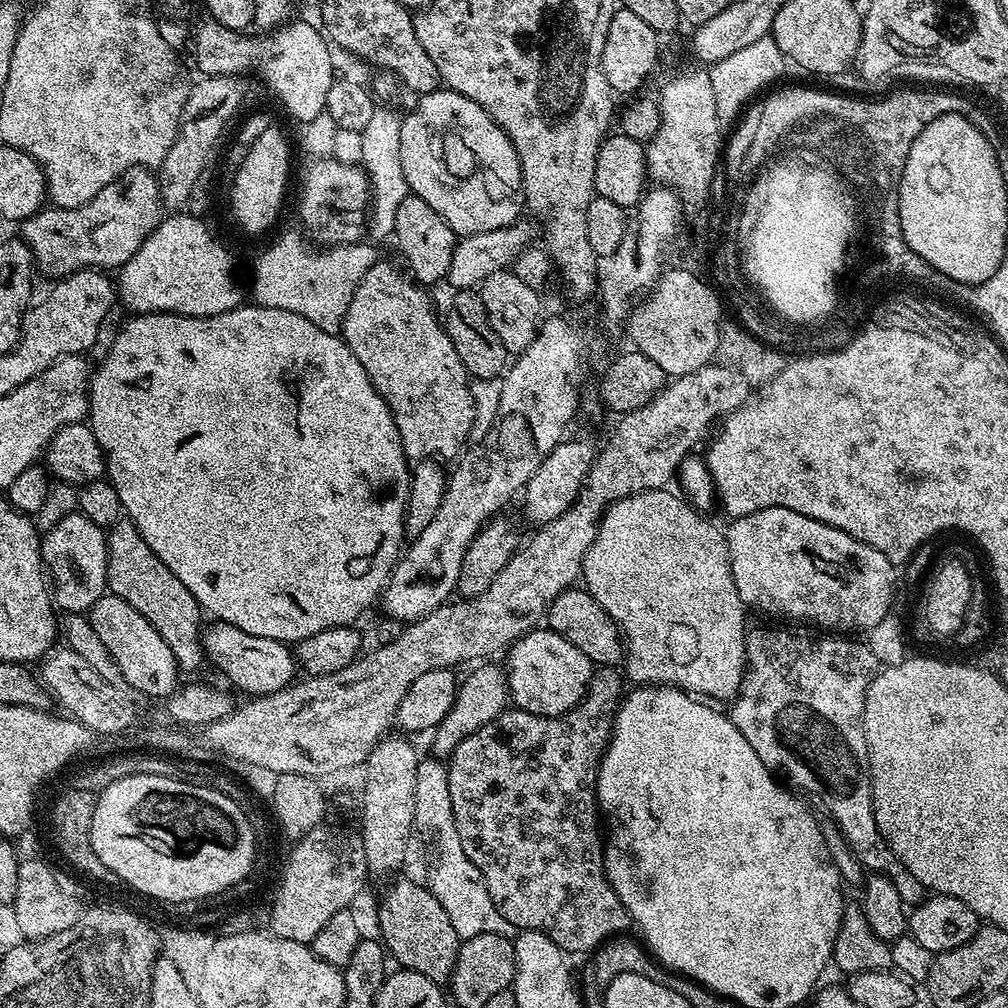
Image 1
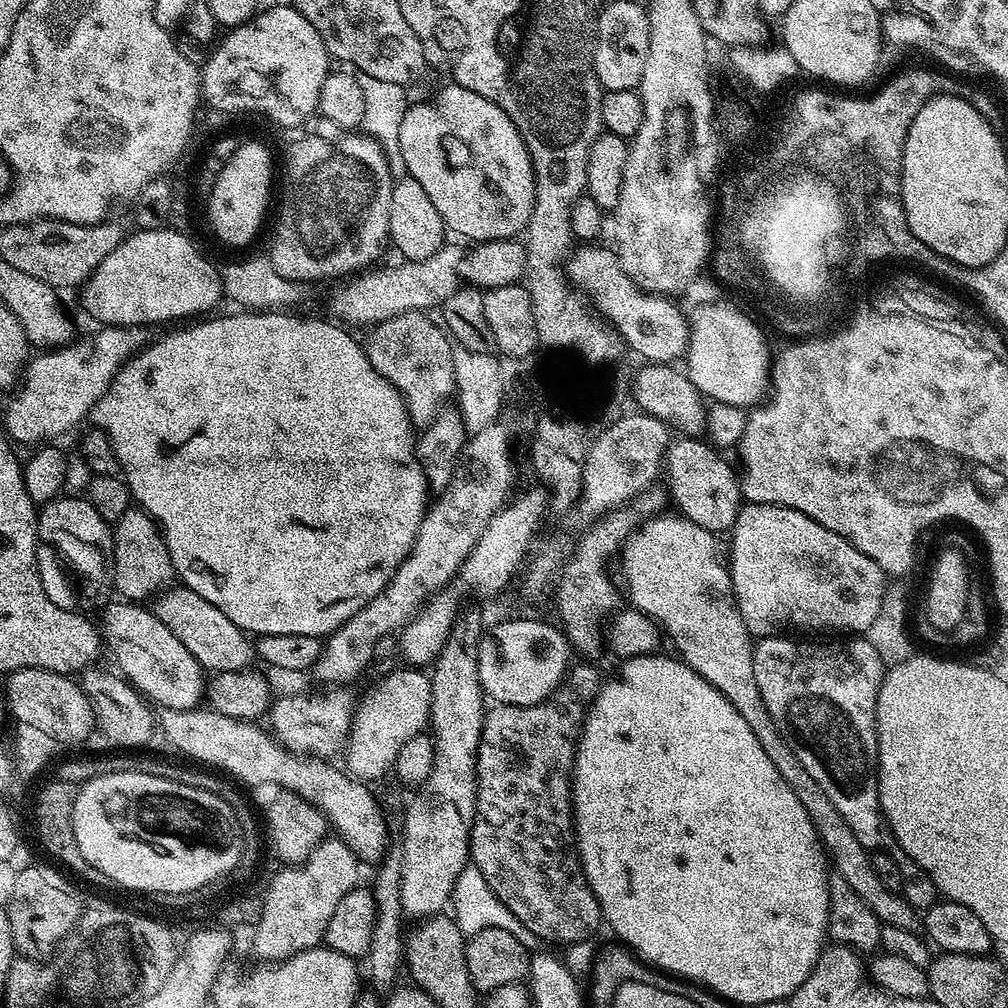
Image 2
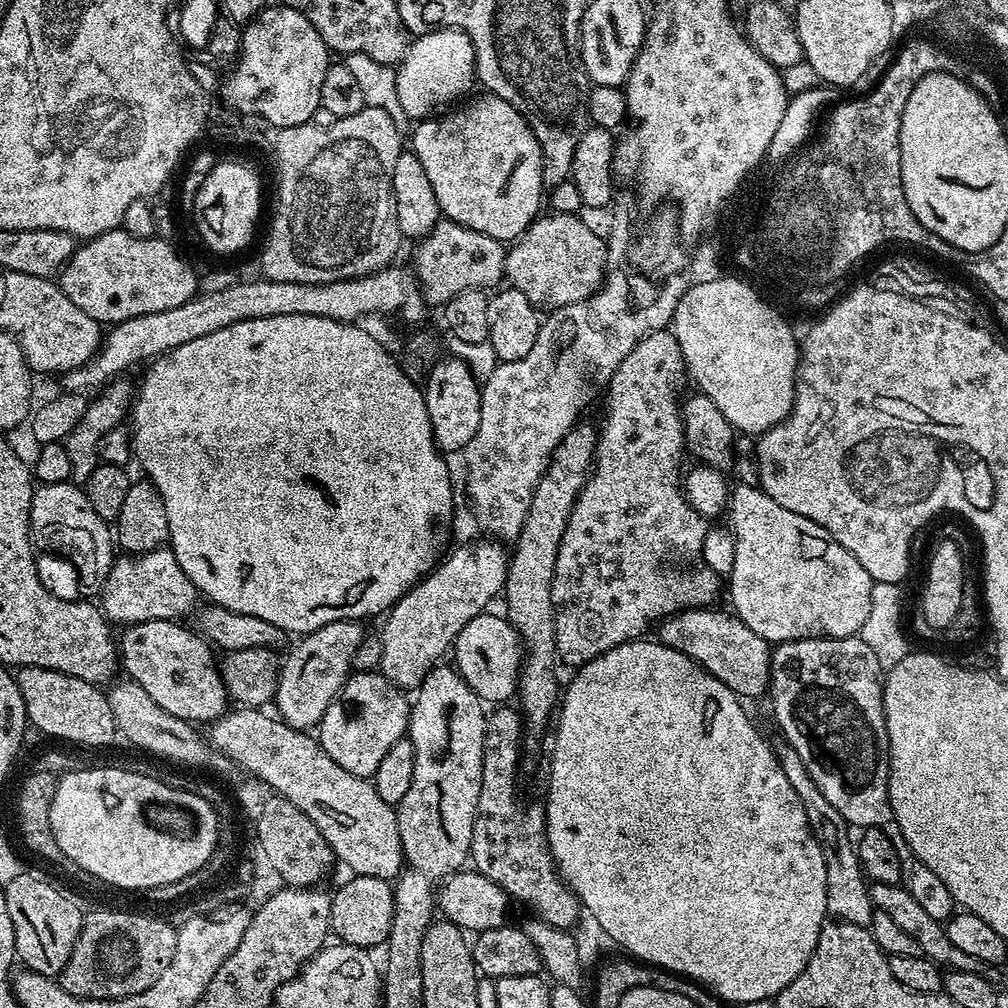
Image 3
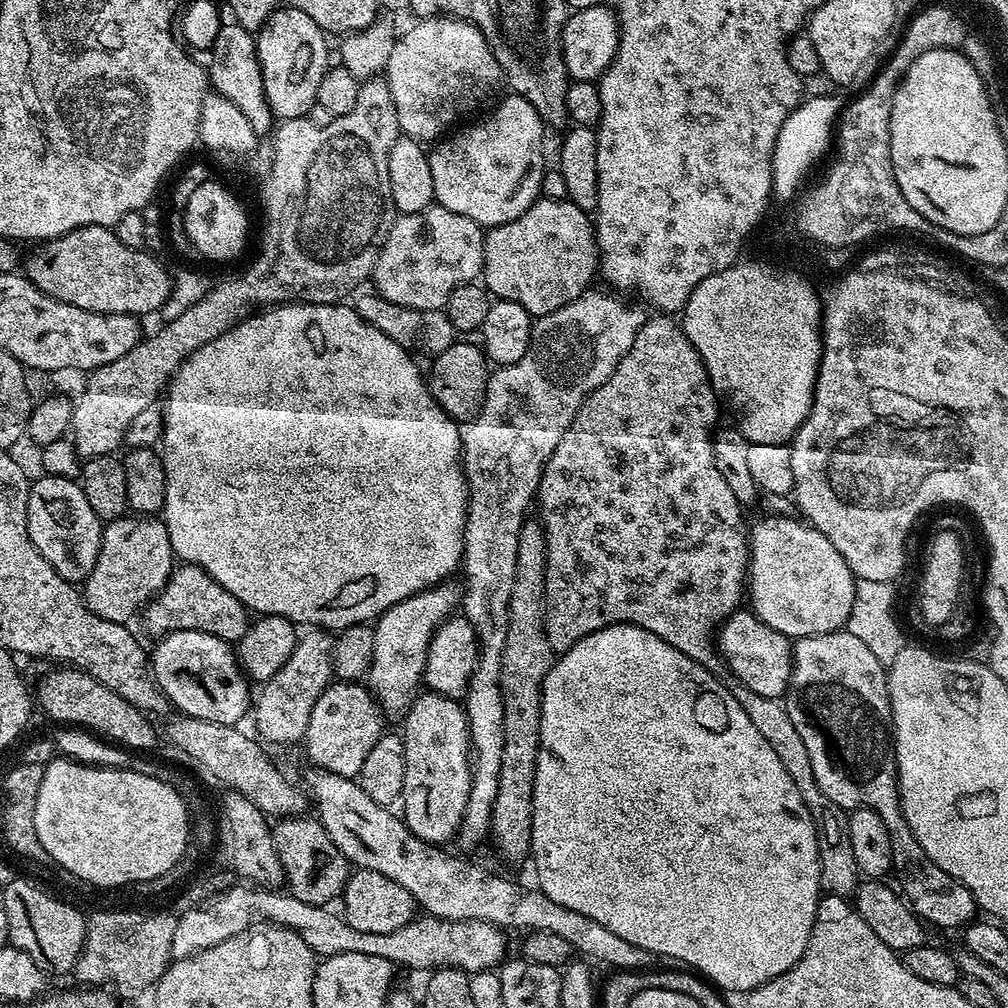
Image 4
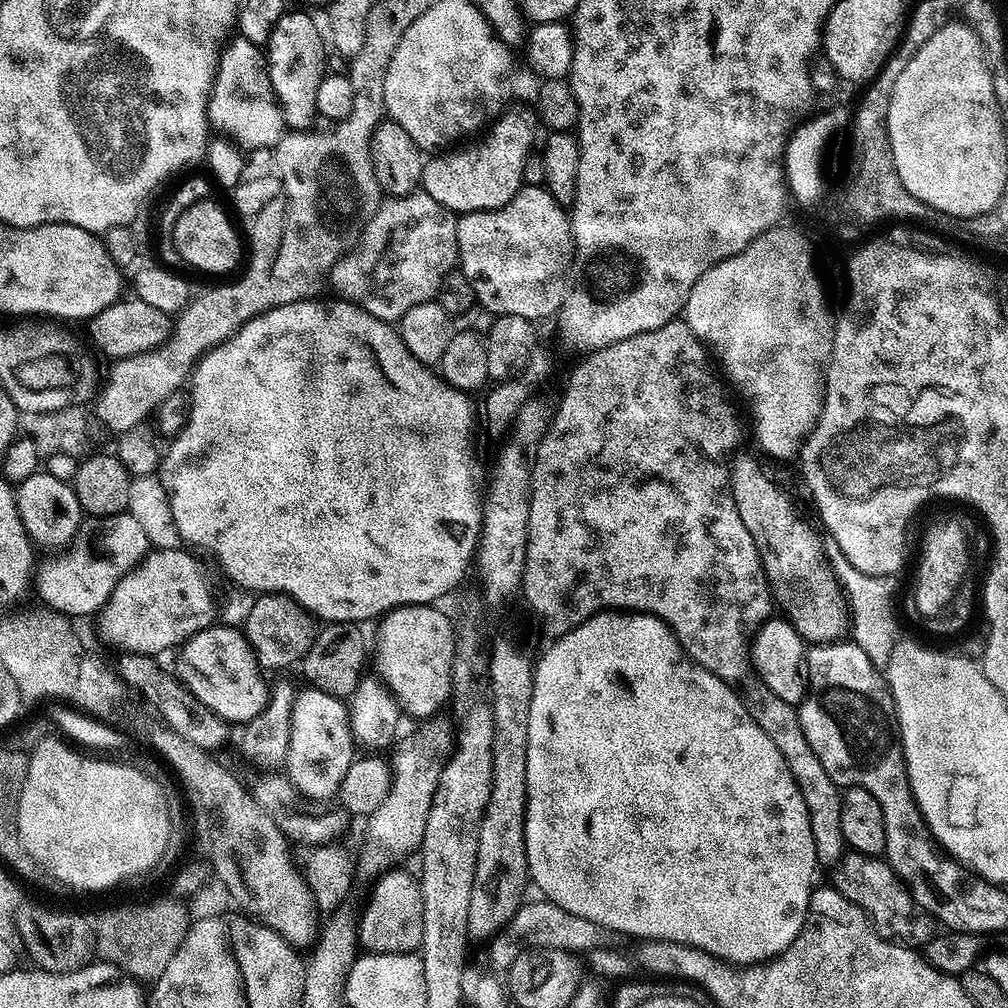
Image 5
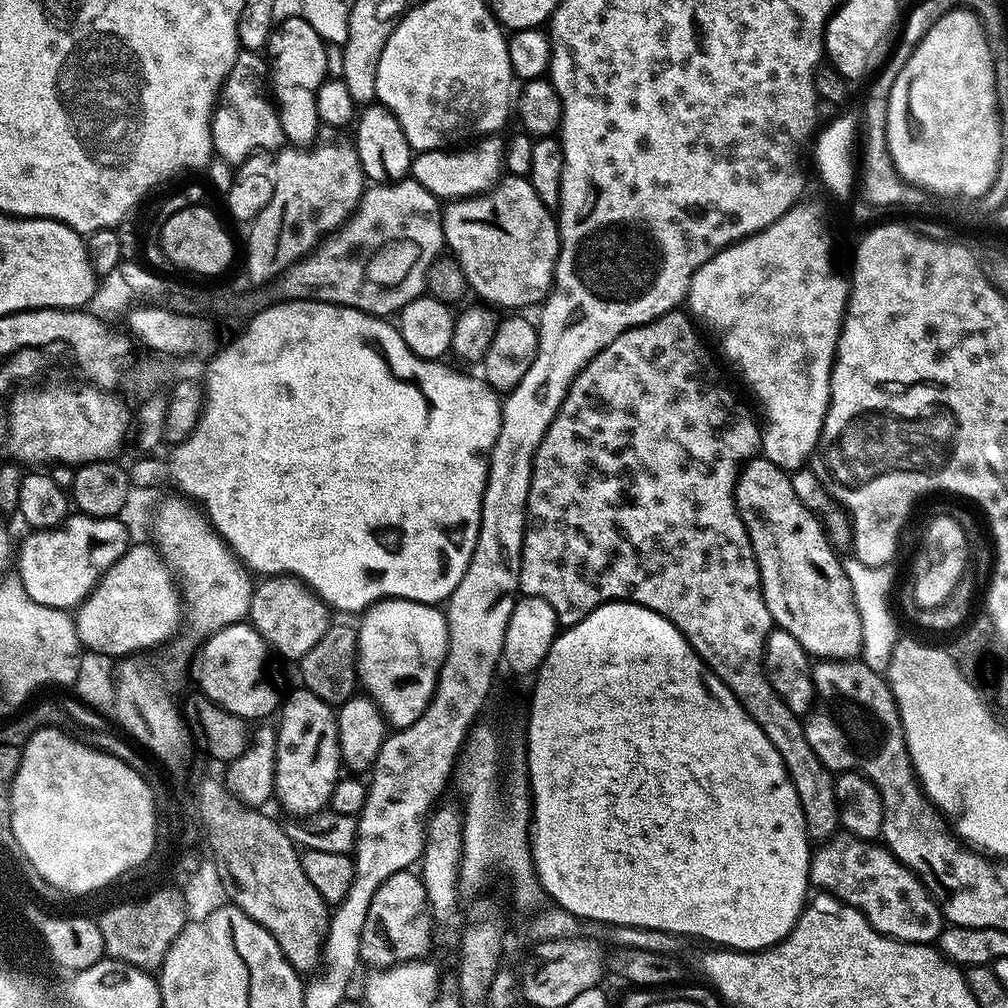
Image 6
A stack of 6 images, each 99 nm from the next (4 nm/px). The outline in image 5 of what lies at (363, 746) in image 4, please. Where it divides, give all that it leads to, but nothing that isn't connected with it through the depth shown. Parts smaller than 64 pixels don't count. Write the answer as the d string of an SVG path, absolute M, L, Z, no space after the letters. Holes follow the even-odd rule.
M301 687L292 711L290 746L282 765L289 782L309 801L328 800L331 796L333 799L357 755L358 745L352 738L347 703L320 689Z

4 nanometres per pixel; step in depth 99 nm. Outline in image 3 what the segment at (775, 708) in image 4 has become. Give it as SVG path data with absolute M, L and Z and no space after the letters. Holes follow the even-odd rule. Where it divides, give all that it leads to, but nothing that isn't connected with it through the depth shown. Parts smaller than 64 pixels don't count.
M783 738L777 739L777 741L775 741L774 747L778 762L782 766L786 778L790 778L790 786L794 786L798 798L802 798L802 806L806 810L810 830L822 846L822 854L826 862L826 902L829 913L837 920L868 928L872 923L874 911L872 899L868 893L870 884L865 877L864 869L860 867L860 859L856 853L853 837L848 837L850 826L842 818L842 814L838 814L838 810L834 810L834 806L830 806L830 802L826 802L826 798L822 794L822 790L818 790L814 778L810 778L802 758L798 758L798 750L794 750L794 746L790 746Z

